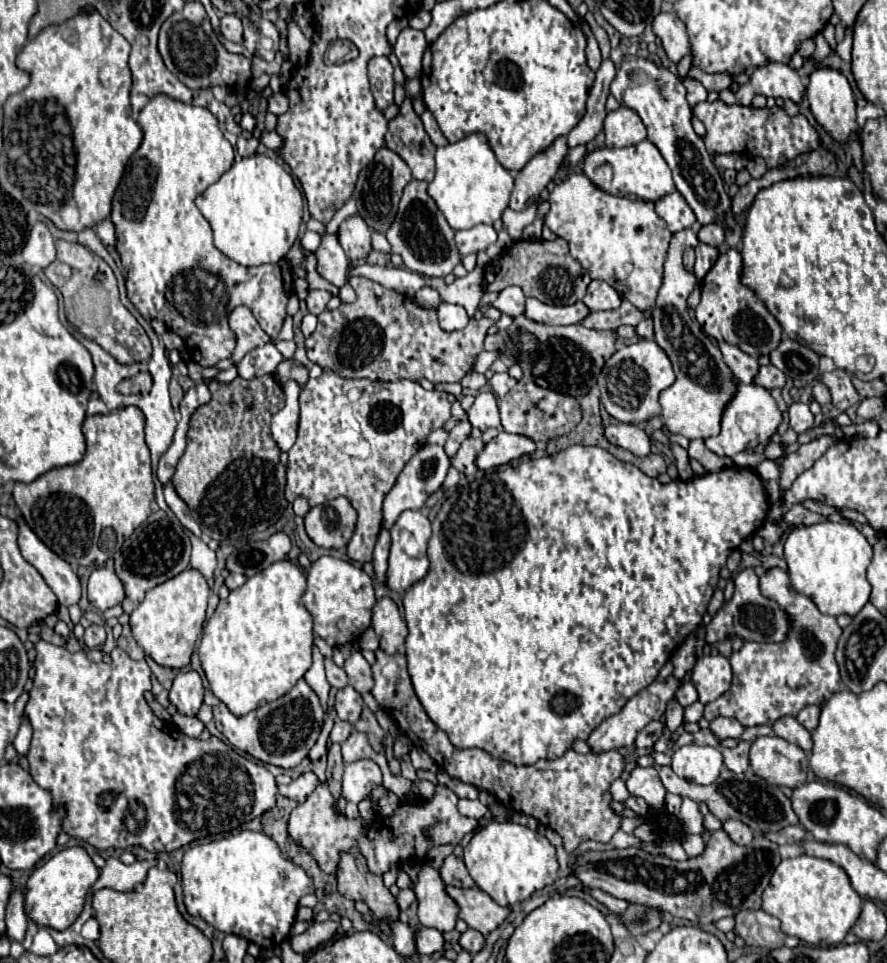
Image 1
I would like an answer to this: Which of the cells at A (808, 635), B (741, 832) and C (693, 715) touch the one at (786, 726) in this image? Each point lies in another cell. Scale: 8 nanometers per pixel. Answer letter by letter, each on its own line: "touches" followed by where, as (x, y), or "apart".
A: touches (782, 716)
B: apart
C: apart

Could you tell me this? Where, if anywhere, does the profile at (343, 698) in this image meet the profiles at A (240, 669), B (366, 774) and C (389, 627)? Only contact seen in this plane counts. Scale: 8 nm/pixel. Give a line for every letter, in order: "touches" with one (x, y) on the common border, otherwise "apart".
A: apart
B: apart
C: apart

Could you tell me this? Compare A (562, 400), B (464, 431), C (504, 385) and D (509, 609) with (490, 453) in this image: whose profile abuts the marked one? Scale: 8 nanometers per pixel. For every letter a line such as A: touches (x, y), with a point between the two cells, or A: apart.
A: touches (518, 434)
B: apart
C: apart
D: touches (487, 470)

